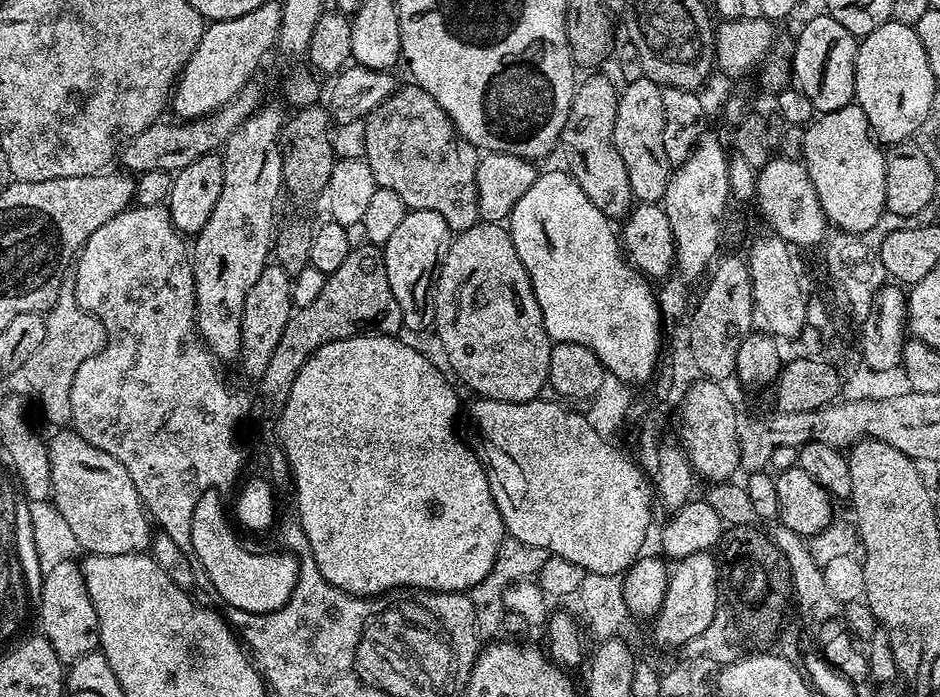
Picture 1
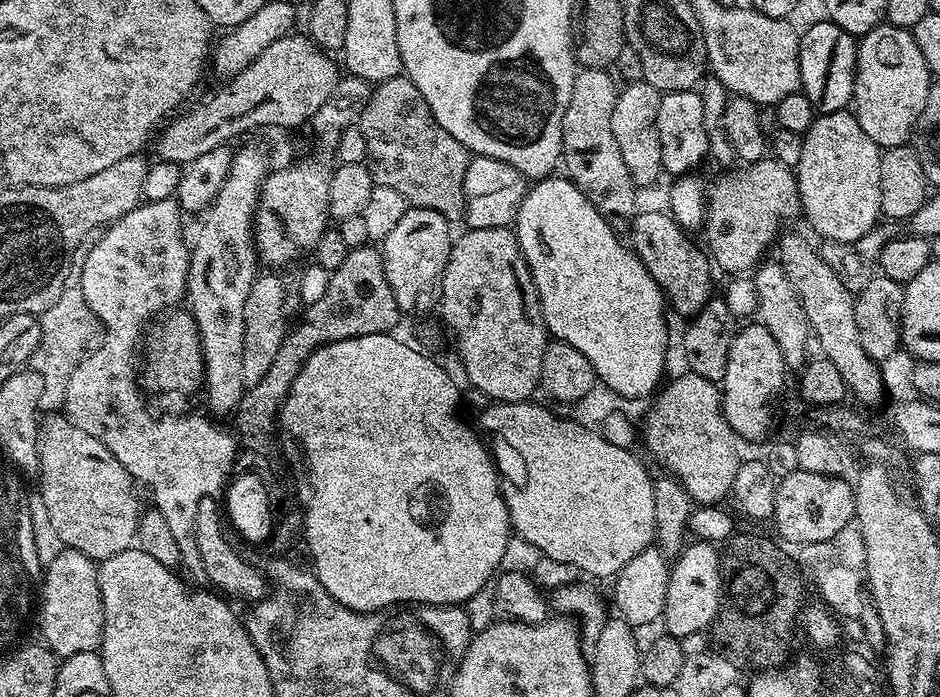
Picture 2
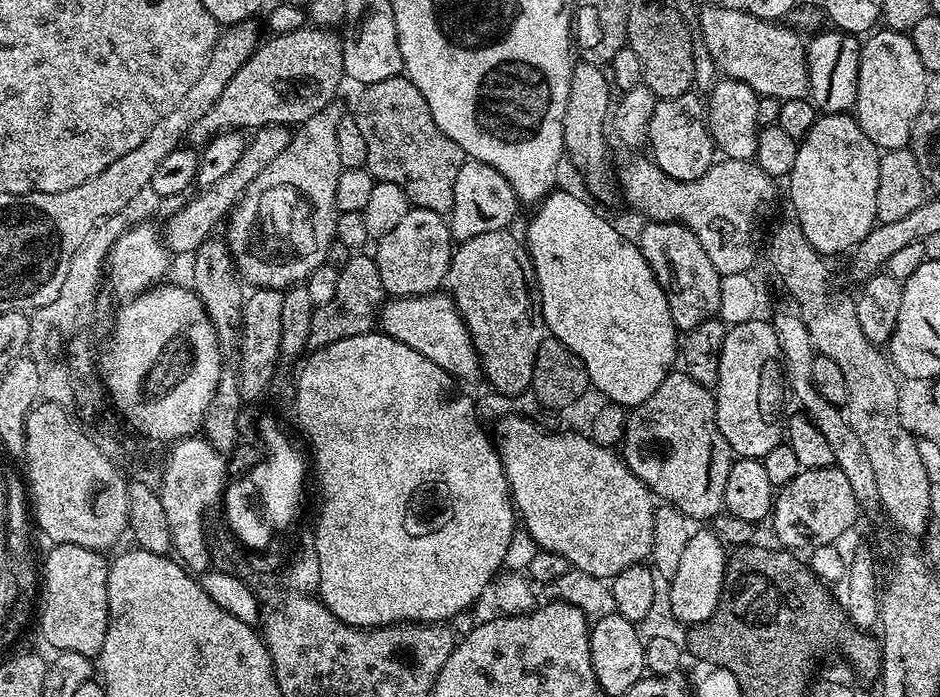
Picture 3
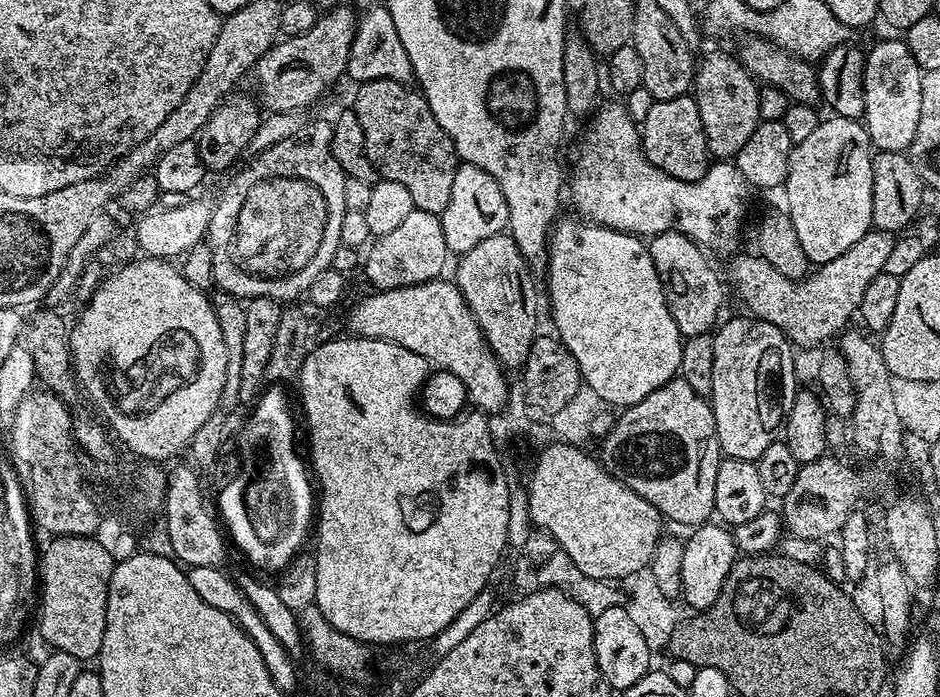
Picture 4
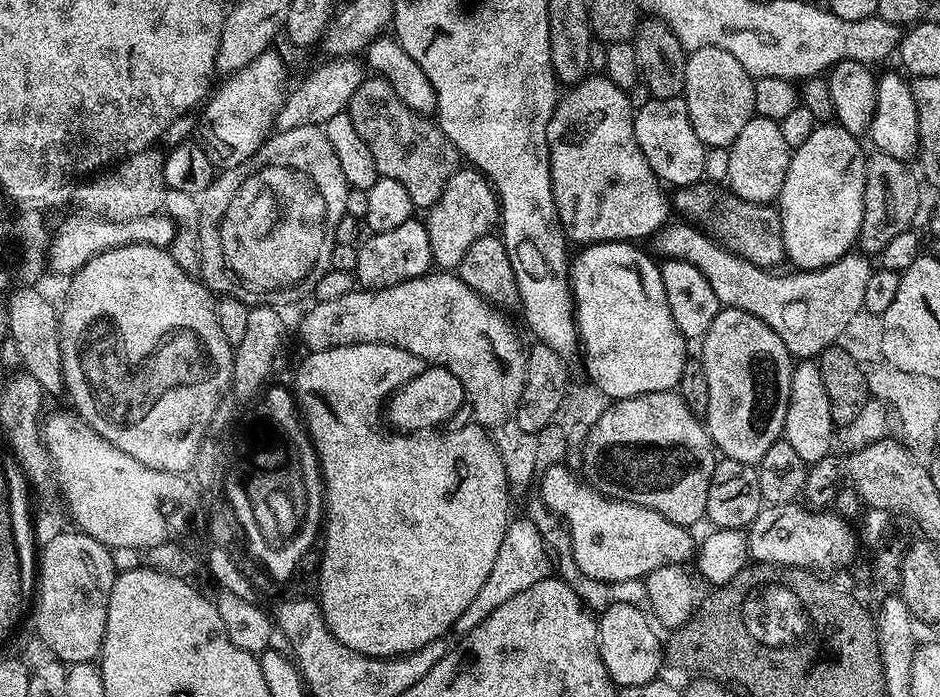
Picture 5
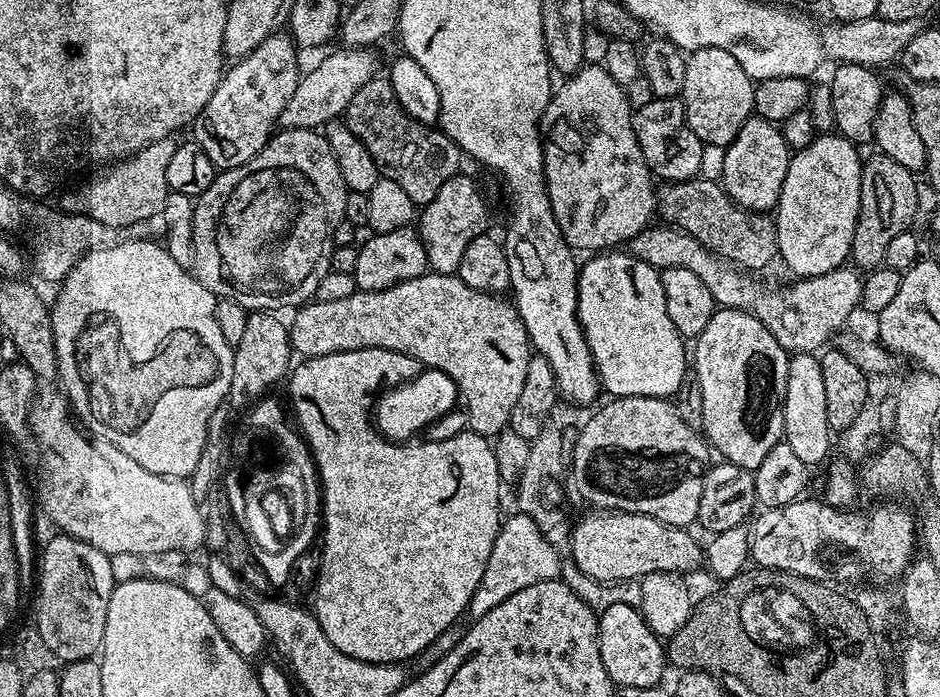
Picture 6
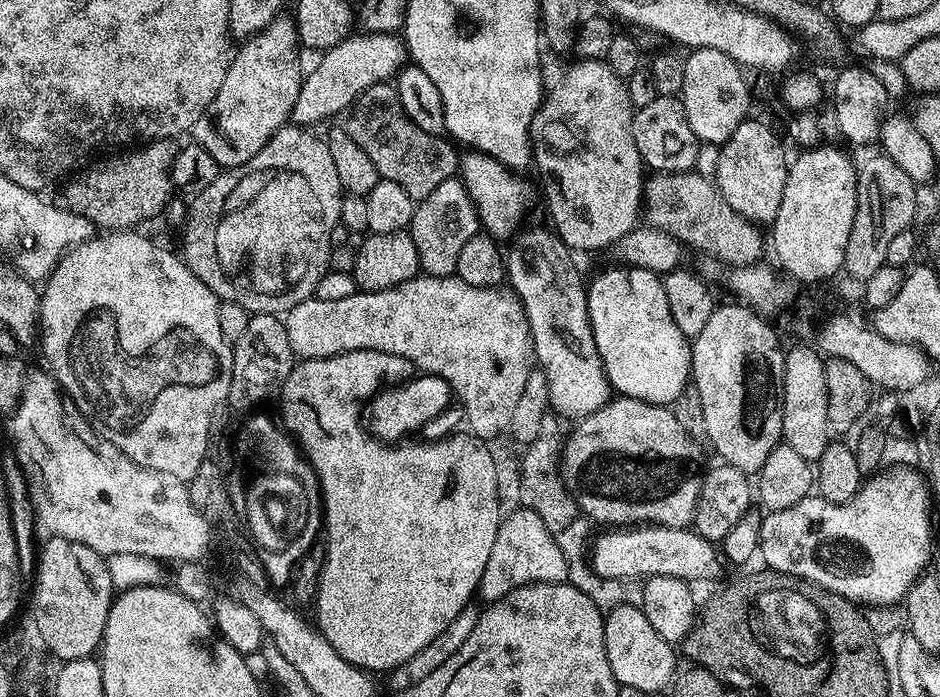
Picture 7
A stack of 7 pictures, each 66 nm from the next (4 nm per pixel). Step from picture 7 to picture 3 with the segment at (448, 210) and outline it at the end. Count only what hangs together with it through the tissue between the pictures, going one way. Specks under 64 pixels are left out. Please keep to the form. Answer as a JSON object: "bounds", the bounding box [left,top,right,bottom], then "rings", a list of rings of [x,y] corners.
{"bounds":[450,159,518,241],"rings":[[[465,159],[462,170],[458,170],[458,182],[454,182],[454,206],[450,213],[453,241],[478,238],[478,234],[490,234],[494,230],[505,230],[516,216],[518,201],[510,182],[486,162]]]}

